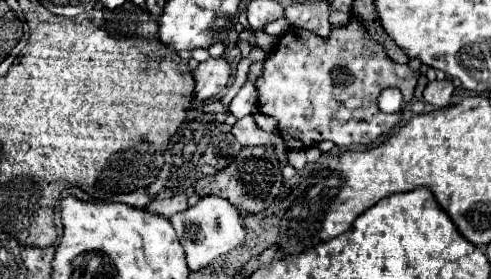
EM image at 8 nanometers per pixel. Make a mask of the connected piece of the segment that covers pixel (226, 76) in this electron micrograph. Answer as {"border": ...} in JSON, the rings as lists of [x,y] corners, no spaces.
{"border":[[[225,55],[217,57],[217,59],[209,57],[207,61],[197,65],[197,69],[193,71],[193,77],[195,77],[195,83],[197,83],[193,107],[197,107],[205,99],[219,97],[225,91],[229,79],[231,79],[231,63]]]}

